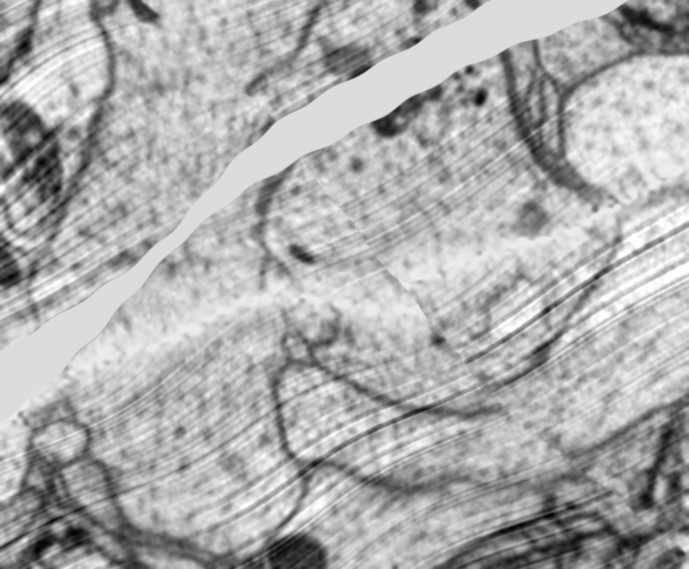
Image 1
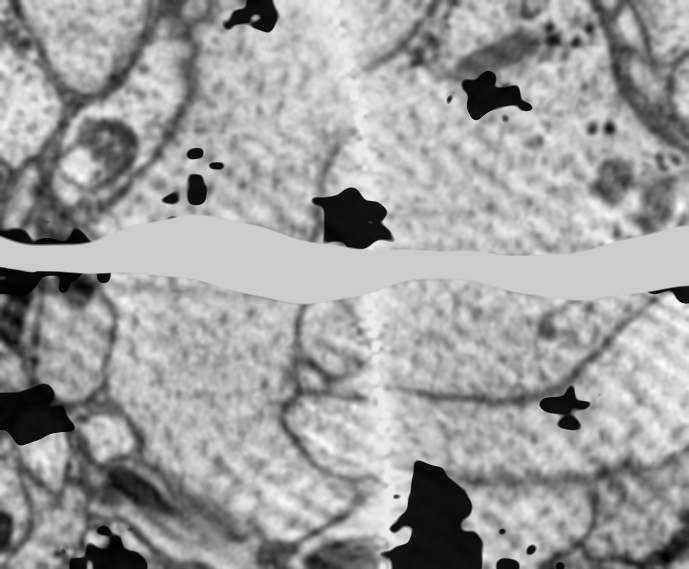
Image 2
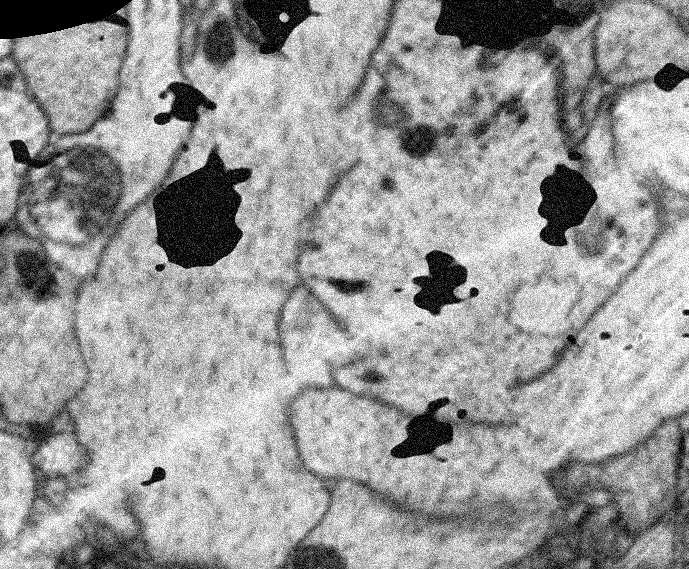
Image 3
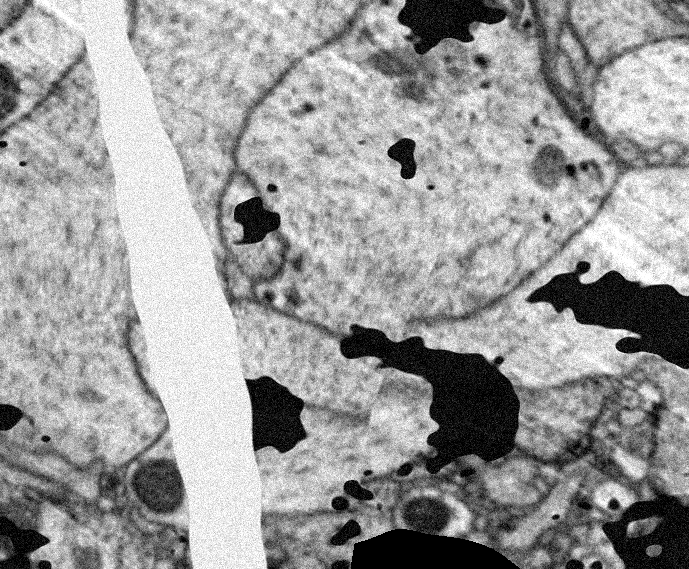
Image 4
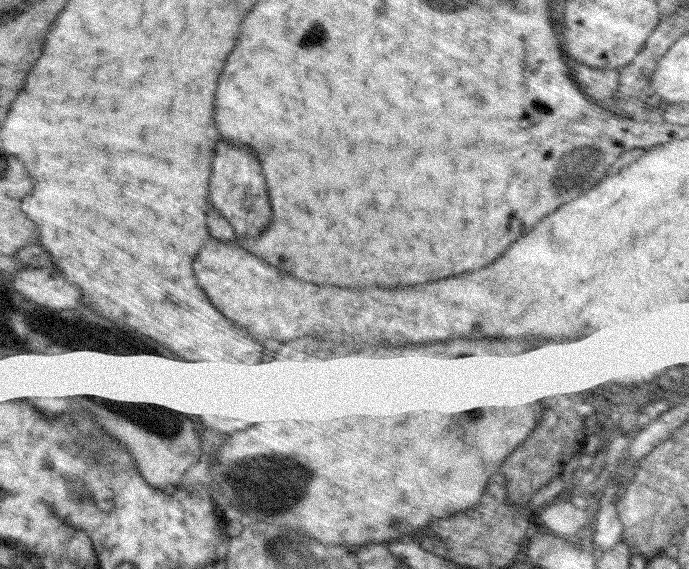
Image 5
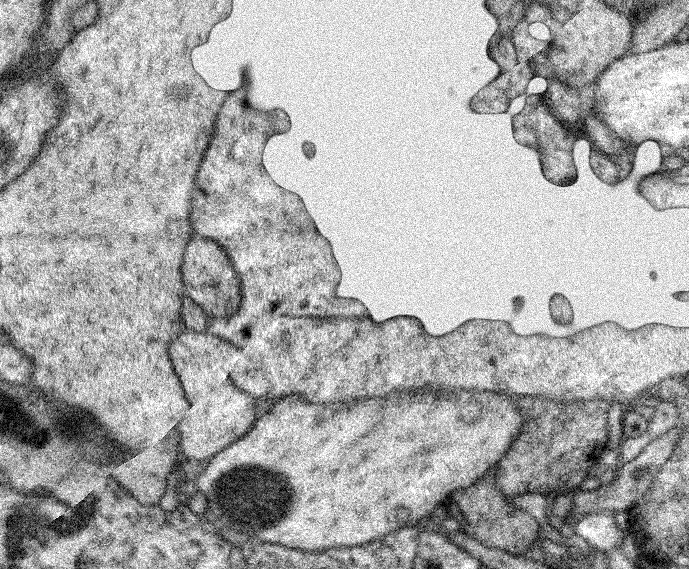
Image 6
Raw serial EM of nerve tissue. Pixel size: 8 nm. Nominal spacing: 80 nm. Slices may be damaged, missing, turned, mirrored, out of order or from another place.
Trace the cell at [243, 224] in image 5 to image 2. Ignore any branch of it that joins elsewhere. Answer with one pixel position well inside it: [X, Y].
[326, 337]

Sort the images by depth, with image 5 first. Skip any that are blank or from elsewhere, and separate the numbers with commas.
5, 6, 2, 4, 1, 3

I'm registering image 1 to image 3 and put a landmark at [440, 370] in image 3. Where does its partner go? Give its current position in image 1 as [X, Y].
[398, 366]

